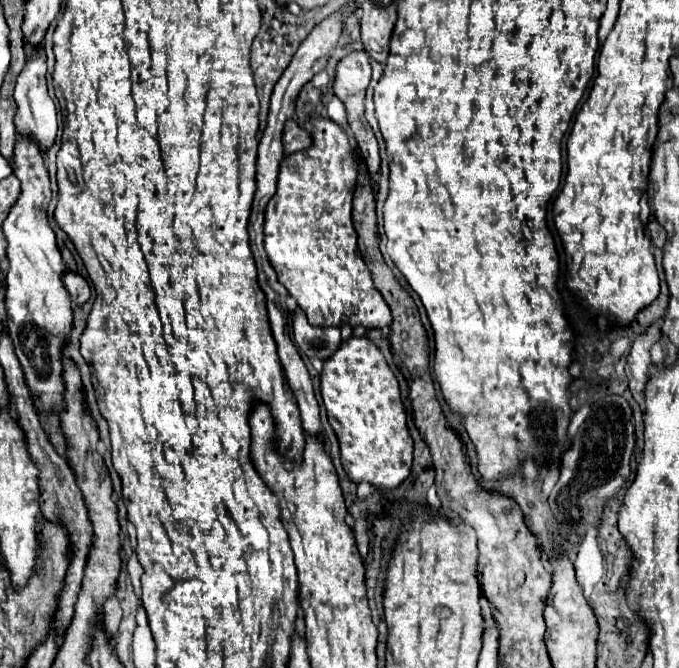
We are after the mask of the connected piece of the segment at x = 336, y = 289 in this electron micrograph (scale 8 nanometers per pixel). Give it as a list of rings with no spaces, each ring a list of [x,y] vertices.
[[[316,115],[312,125],[312,147],[282,161],[278,189],[266,207],[264,245],[268,259],[278,273],[278,281],[298,301],[310,325],[322,329],[346,323],[366,329],[390,327],[390,309],[374,287],[356,245],[352,223],[352,197],[358,177],[354,145],[330,119]]]

